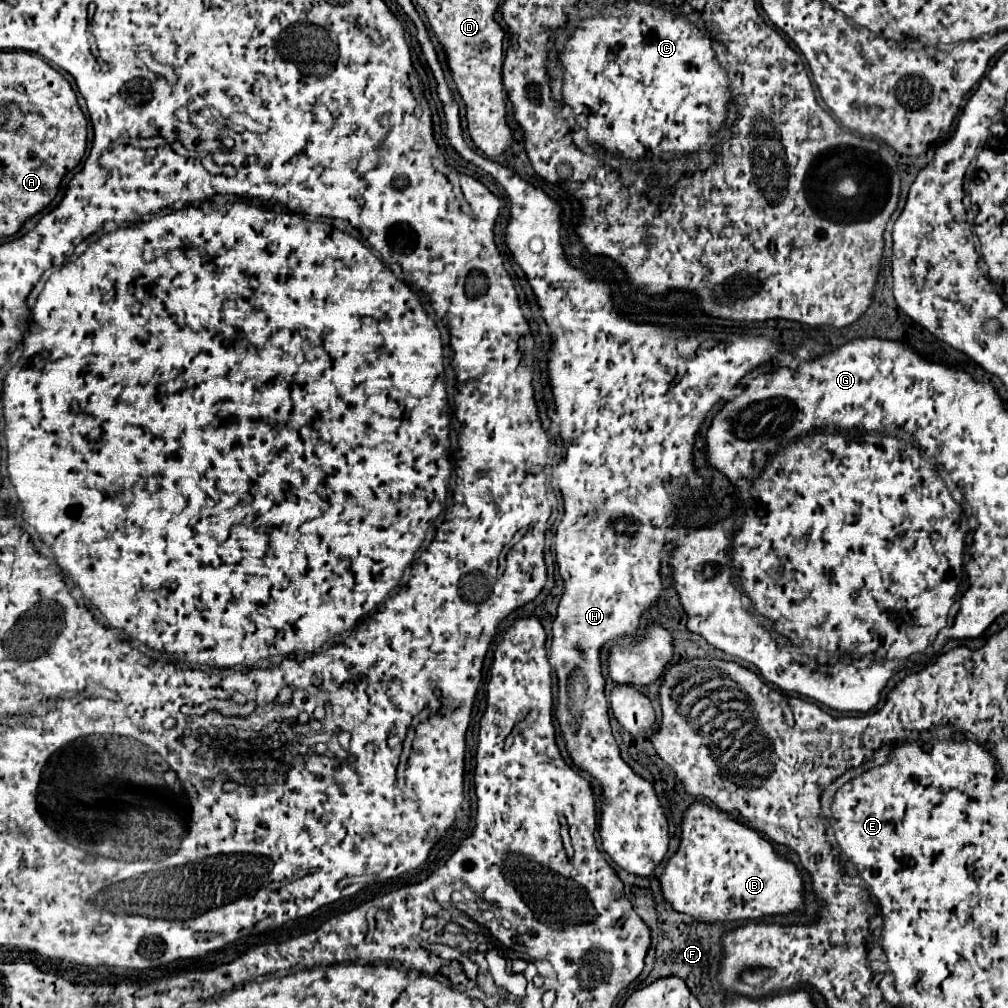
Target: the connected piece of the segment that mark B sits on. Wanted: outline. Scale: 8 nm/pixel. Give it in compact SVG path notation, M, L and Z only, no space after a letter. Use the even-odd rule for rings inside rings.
M694 803L684 813L682 825L682 847L670 857L662 877L662 893L670 901L670 905L688 913L694 919L704 921L738 921L738 919L760 919L764 915L782 915L804 909L802 903L802 877L794 863L778 855L770 841L760 837L754 829L736 823L728 813L722 813L710 805Z

